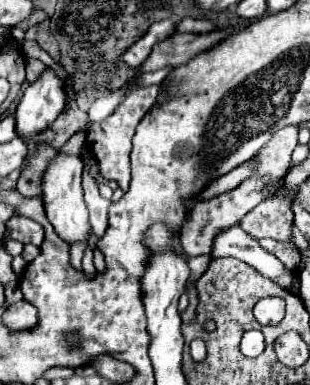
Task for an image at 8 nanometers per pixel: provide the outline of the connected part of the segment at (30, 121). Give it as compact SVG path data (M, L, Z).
M46 69L42 77L26 89L24 97L20 99L16 107L16 135L20 139L30 139L48 125L54 123L54 119L64 109L64 91L62 81L56 77L52 69Z

